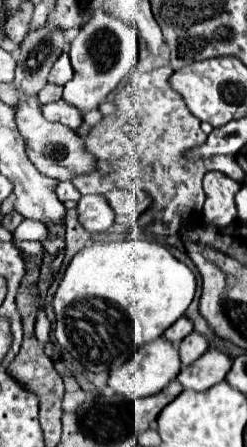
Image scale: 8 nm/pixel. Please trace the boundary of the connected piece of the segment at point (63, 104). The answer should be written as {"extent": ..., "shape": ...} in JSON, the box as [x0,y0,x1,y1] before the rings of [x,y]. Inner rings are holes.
{"extent":[43,101,83,129],"shape":[[[55,101],[55,103],[49,103],[49,105],[43,105],[43,117],[47,121],[55,121],[55,123],[63,123],[67,125],[69,129],[79,129],[79,125],[83,123],[83,115],[77,107],[69,105],[67,101]]]}

